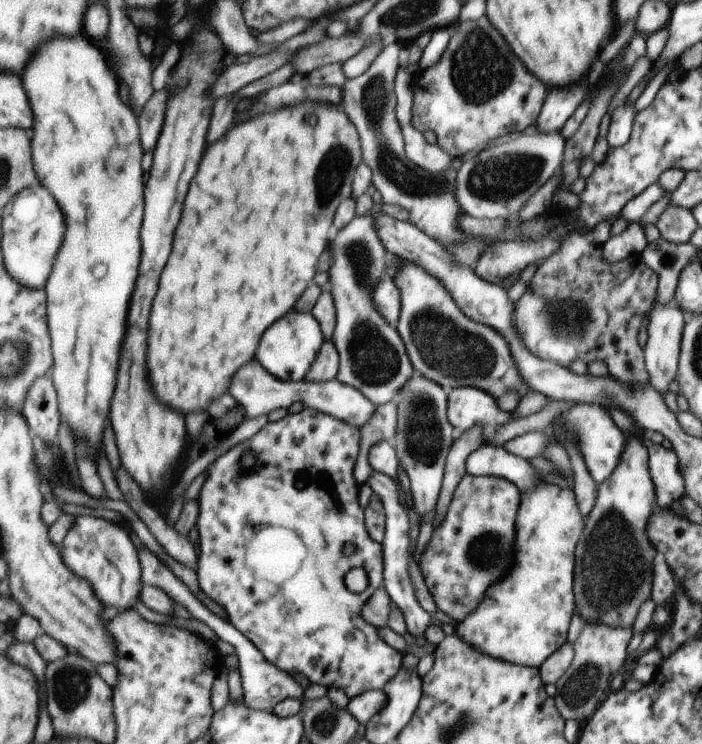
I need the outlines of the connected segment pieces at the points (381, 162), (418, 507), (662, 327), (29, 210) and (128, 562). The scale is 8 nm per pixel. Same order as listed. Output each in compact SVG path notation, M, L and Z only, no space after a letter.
M388 40L359 78L345 81L343 112L357 127L361 137L362 163L371 171L371 182L379 192L381 202L403 208L407 212L408 221L415 228L443 246L471 240L472 236L463 234L457 226L457 218L462 212L455 202L456 170L429 172L407 160L404 155L401 128L395 116L394 94L394 76L400 46L396 40Z
M411 374L392 400L397 420L391 443L394 445L398 464L409 479L412 508L417 516L425 516L427 512L431 512L437 502L442 488L442 476L445 474L446 457L456 437L453 426L446 417L446 393L446 390L429 378Z
M655 303L651 312L647 312L647 339L643 347L646 354L646 369L649 383L656 392L664 396L669 382L675 379L678 372L678 352L682 342L682 328L685 326L686 315L677 306L663 306Z
M37 184L25 188L5 206L2 220L3 256L7 272L13 276L13 280L17 280L25 288L31 290L45 288L67 232L65 214L59 202L47 188Z
M77 516L60 550L67 568L81 578L87 578L105 606L118 608L120 614L121 611L133 610L139 604L139 596L142 596L142 562L139 562L137 546L127 528L97 516Z

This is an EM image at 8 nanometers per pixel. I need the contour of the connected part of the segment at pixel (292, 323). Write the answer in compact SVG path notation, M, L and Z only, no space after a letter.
M291 312L291 316L283 316L271 332L263 338L263 344L259 346L257 360L275 377L283 381L305 381L311 366L319 356L319 348L322 347L323 333L319 328L319 321L315 315L305 312Z

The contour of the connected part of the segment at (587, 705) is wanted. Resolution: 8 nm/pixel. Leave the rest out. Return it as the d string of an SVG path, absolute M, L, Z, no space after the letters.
M584 623L572 644L571 662L554 684L555 696L552 698L564 720L571 719L582 725L589 722L595 708L606 700L605 690L609 690L609 678L623 664L627 642L634 635L631 628L609 628L605 624Z

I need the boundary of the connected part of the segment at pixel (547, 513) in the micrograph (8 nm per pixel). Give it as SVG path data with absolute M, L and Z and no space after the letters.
M553 484L523 494L523 500L519 504L523 504L523 508L519 508L519 568L515 568L515 576L511 576L511 580L503 580L503 584L495 584L495 588L491 588L491 596L487 596L487 604L483 604L483 608L479 608L475 616L467 614L461 622L456 622L453 635L465 640L485 656L538 669L543 660L566 641L569 618L575 607L574 552L582 539L588 516L579 512L575 492L561 492L561 488Z

